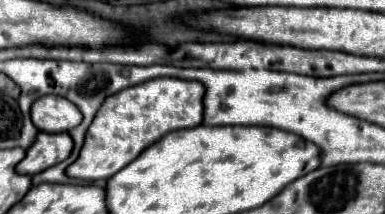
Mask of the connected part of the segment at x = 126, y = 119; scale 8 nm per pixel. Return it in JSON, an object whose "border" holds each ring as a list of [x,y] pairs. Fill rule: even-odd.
{"border":[[[151,79],[141,85],[123,89],[103,101],[103,109],[95,115],[95,121],[87,129],[83,149],[75,163],[67,167],[67,175],[73,179],[97,181],[109,179],[113,173],[129,165],[143,149],[159,141],[163,135],[197,127],[203,121],[203,85],[183,79]]]}

